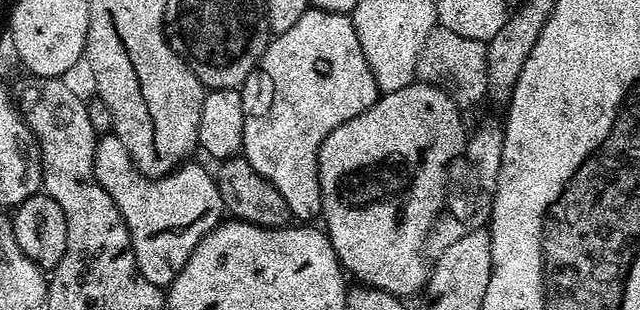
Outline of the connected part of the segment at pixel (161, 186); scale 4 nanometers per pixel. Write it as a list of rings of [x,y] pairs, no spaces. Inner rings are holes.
[[[113,134],[103,135],[94,151],[96,182],[100,182],[104,191],[112,194],[112,202],[116,202],[128,226],[140,274],[144,274],[144,278],[148,278],[148,282],[152,282],[157,288],[165,289],[174,281],[176,274],[184,270],[184,262],[188,262],[192,250],[196,250],[198,243],[224,219],[222,195],[217,179],[212,175],[211,169],[209,172],[204,165],[194,163],[180,164],[167,176],[146,176],[130,157],[128,150],[124,150],[124,142],[120,142],[120,138]]]

